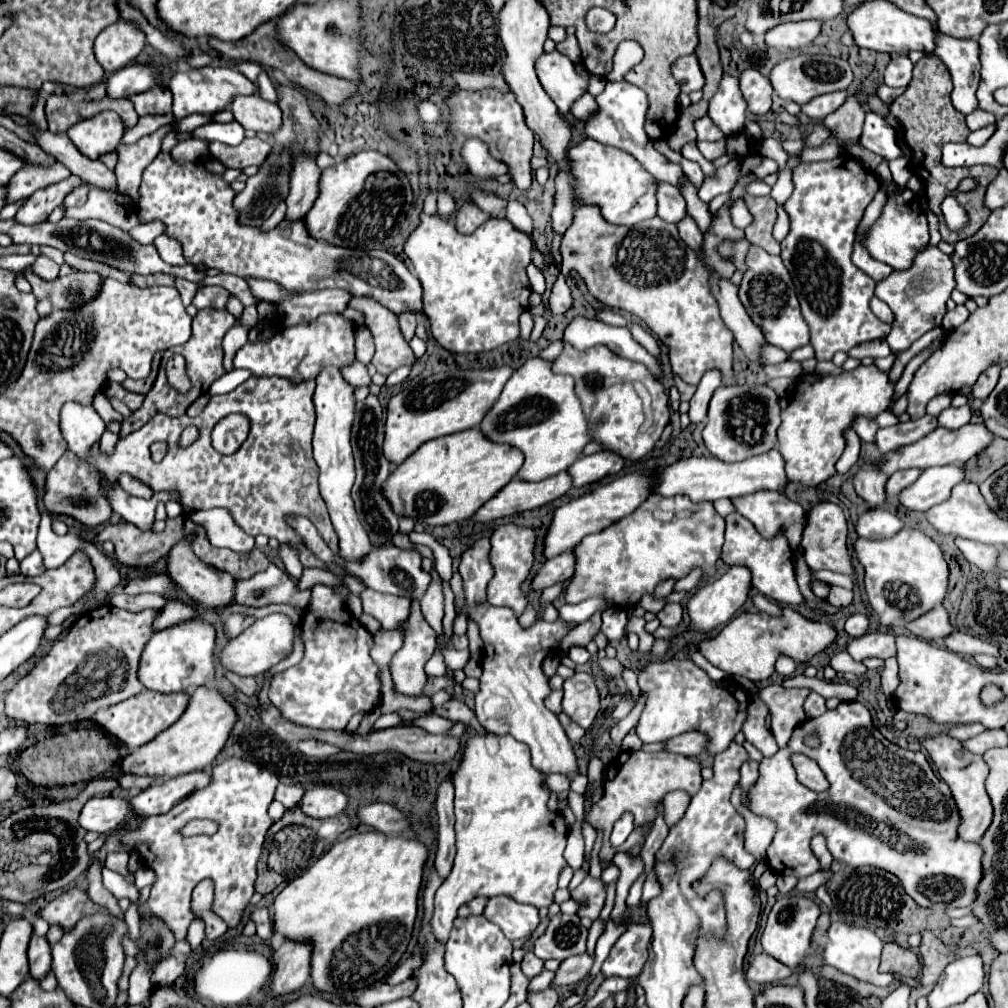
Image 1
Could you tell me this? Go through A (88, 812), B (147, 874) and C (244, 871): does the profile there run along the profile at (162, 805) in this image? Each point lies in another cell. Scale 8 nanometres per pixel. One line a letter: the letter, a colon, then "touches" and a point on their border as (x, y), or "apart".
A: touches (131, 807)
B: apart
C: touches (185, 797)

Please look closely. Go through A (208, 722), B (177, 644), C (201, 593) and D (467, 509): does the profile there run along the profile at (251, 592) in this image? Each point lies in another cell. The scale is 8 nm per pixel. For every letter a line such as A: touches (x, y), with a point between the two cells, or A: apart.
A: apart
B: apart
C: touches (232, 590)
D: apart

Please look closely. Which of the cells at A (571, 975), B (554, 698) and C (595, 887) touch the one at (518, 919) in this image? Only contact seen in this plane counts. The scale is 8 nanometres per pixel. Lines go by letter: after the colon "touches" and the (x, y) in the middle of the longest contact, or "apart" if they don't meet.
A: apart
B: apart
C: apart

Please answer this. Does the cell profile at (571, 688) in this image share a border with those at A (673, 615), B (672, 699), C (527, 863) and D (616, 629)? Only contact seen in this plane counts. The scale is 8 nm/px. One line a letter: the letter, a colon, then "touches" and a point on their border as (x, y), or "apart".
A: apart
B: apart
C: apart
D: apart

